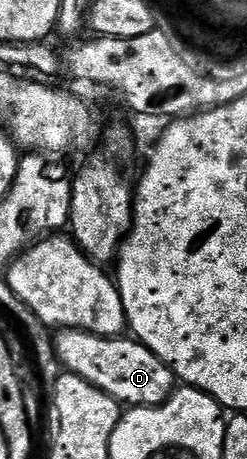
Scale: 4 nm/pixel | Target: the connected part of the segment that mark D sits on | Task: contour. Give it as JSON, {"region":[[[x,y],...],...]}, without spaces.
{"region":[[[61,330],[55,335],[54,345],[56,355],[61,367],[69,374],[82,376],[94,388],[106,392],[110,397],[125,407],[133,406],[161,406],[166,399],[177,389],[178,379],[165,362],[158,360],[150,348],[146,348],[141,342],[132,336],[117,336],[115,338],[103,338],[97,334],[87,334],[84,330]]]}

